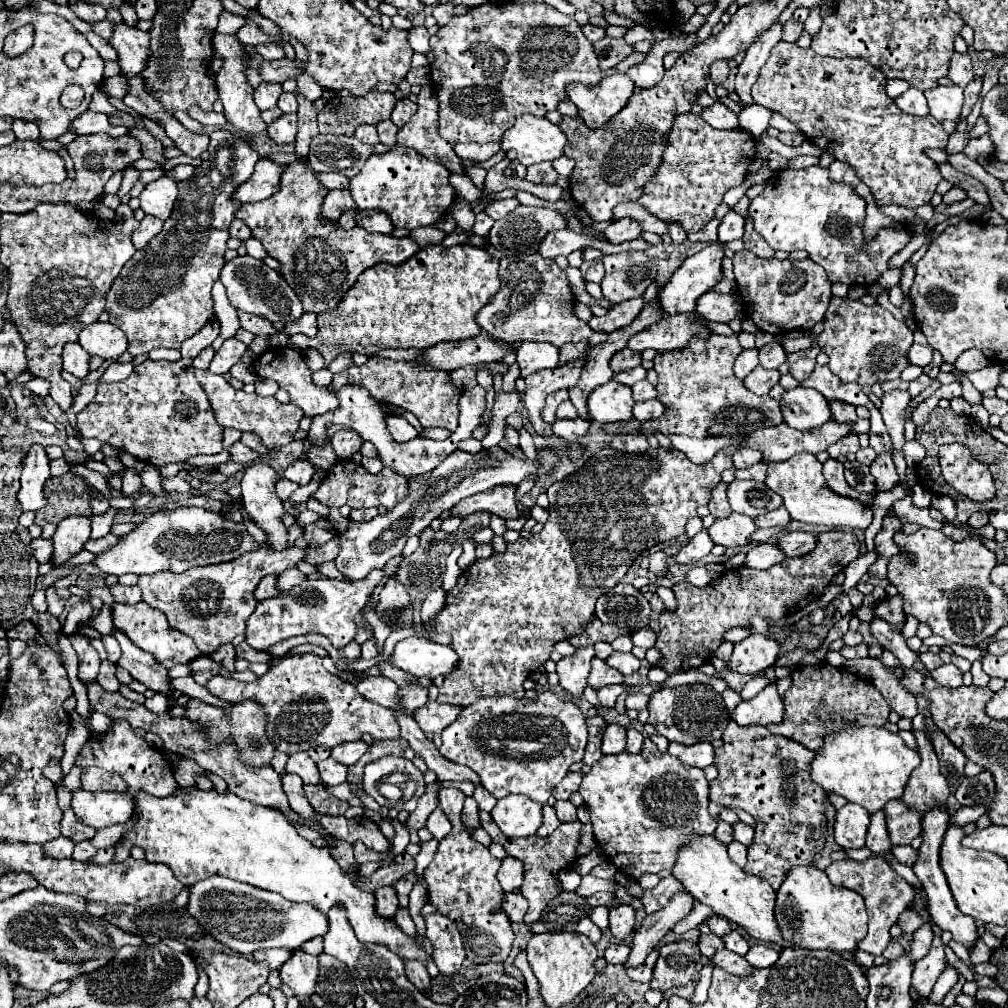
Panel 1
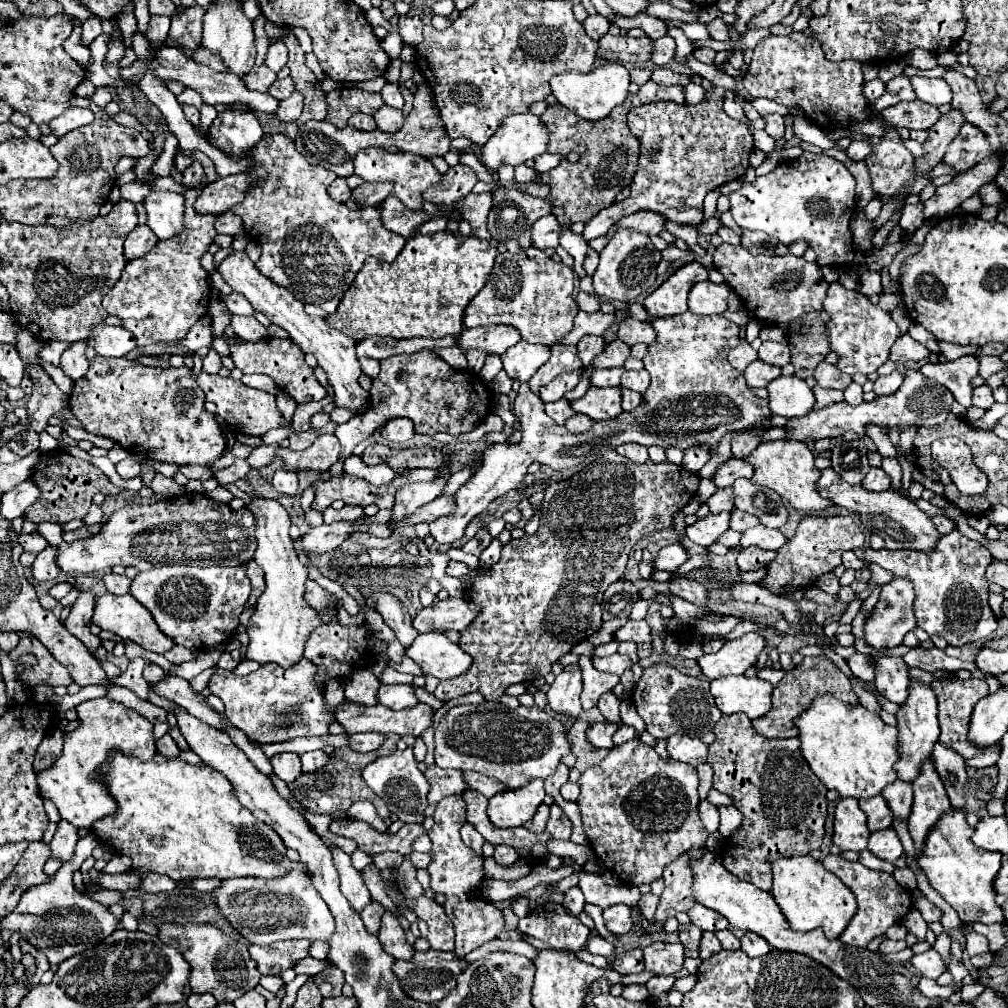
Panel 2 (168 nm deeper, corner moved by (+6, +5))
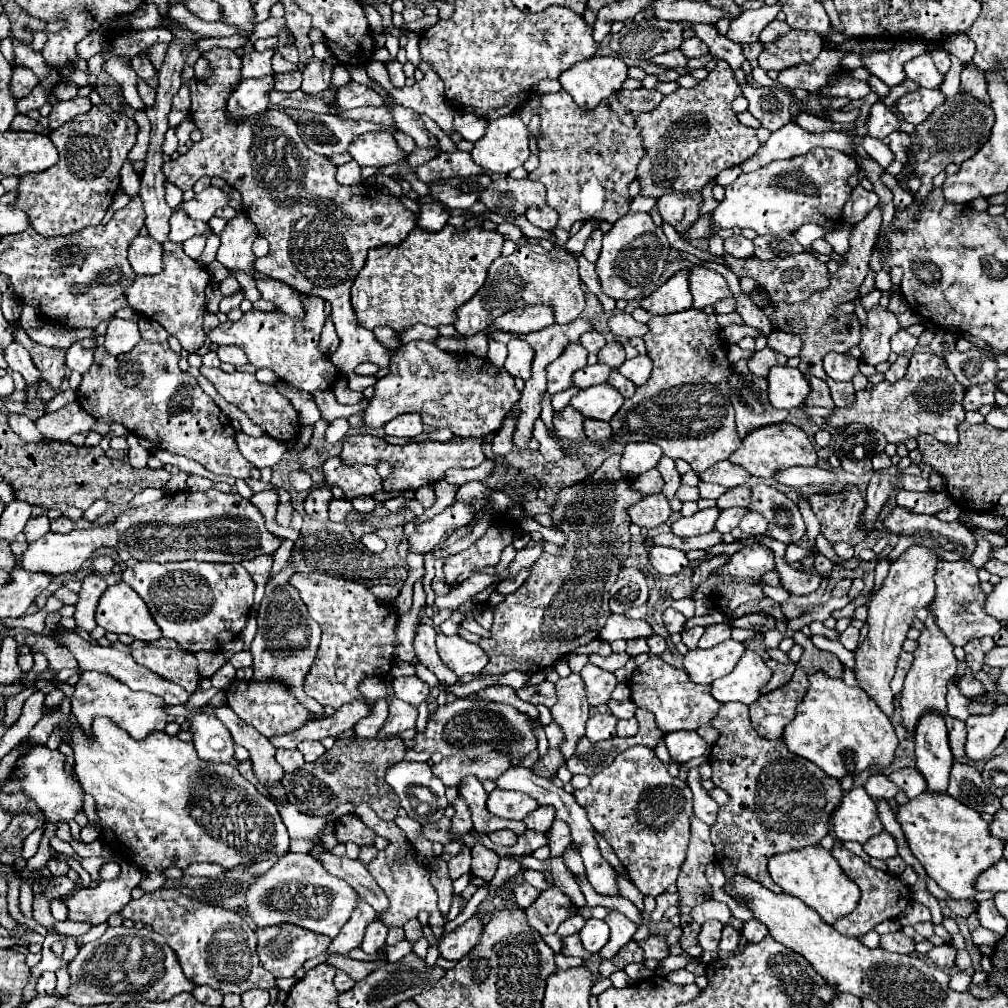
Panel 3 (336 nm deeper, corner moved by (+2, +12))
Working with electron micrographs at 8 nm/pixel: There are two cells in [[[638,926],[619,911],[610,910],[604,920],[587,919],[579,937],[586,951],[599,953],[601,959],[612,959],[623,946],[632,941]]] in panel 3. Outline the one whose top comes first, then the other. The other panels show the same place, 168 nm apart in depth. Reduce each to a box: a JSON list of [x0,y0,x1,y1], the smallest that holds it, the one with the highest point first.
[[599,910,638,960],[579,917,609,953]]

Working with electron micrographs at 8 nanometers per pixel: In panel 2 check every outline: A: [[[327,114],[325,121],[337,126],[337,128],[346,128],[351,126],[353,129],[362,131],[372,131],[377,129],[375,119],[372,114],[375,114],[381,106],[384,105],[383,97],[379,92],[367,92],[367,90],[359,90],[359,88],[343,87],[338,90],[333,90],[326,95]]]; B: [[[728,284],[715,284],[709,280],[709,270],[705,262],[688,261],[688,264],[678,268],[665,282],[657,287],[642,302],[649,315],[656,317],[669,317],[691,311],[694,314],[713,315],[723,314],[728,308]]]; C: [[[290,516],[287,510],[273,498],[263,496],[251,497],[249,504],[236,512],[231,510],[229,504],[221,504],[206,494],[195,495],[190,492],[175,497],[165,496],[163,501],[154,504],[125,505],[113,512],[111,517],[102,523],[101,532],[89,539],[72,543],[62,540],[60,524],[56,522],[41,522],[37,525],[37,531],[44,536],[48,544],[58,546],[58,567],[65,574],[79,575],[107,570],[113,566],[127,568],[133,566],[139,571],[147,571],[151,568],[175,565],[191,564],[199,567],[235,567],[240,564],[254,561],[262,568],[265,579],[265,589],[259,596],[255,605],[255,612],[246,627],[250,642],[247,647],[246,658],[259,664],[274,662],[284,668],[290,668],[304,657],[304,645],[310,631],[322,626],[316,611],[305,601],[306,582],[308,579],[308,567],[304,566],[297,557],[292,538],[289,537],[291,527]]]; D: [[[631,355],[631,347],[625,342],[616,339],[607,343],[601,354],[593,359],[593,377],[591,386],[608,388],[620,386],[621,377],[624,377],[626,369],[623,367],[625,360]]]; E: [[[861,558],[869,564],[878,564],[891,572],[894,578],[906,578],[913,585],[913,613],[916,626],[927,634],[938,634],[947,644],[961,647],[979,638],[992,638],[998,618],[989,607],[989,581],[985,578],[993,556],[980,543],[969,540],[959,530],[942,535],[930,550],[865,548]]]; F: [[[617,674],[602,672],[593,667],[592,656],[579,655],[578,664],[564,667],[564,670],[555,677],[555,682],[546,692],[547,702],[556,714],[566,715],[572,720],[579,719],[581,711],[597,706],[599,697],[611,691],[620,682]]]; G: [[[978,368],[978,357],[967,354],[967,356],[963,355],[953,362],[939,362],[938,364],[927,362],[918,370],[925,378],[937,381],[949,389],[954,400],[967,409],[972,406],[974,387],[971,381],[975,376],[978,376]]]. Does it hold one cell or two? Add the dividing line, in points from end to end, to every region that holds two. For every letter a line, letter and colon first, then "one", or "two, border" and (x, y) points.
A: two, border (371, 115), (357, 112), (347, 121), (348, 124)
B: two, border (708, 280), (698, 281), (688, 291), (688, 310)
C: two, border (245, 509), (253, 516), (253, 536), (256, 541), (256, 547), (252, 556), (253, 560)
D: two, border (622, 367), (608, 368), (595, 369)
E: one
F: two, border (578, 664), (582, 679), (579, 701), (583, 710)
G: one

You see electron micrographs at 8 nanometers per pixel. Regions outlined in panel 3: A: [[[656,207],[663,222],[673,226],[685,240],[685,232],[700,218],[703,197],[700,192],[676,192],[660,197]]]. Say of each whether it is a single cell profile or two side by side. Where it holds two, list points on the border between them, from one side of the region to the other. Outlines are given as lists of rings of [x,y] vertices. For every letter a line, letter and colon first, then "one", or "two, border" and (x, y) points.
A: one

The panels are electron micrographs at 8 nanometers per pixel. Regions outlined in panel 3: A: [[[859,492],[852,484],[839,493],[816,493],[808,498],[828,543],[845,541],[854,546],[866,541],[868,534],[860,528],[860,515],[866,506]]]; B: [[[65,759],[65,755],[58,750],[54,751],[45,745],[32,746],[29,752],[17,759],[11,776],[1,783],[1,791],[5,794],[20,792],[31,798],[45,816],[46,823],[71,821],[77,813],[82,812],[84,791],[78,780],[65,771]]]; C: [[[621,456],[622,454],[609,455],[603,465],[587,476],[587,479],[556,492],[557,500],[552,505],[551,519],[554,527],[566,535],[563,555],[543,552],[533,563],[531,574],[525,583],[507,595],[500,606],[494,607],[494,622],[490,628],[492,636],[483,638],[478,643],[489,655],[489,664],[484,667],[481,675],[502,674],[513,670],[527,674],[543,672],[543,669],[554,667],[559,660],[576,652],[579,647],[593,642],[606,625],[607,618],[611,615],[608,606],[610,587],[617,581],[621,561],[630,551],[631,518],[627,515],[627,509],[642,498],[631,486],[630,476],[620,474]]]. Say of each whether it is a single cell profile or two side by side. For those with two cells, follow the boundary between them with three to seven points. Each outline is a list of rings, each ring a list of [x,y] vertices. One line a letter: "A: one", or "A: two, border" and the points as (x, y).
A: one
B: one
C: one

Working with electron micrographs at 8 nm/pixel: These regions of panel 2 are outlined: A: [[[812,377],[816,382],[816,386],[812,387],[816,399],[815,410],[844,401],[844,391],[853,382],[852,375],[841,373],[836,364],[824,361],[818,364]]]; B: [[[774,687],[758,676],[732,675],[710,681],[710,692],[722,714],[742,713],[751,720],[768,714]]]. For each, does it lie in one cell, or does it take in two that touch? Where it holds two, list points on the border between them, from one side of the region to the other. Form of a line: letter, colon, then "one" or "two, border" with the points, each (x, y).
A: two, border (816, 386), (841, 389), (843, 391)
B: one

